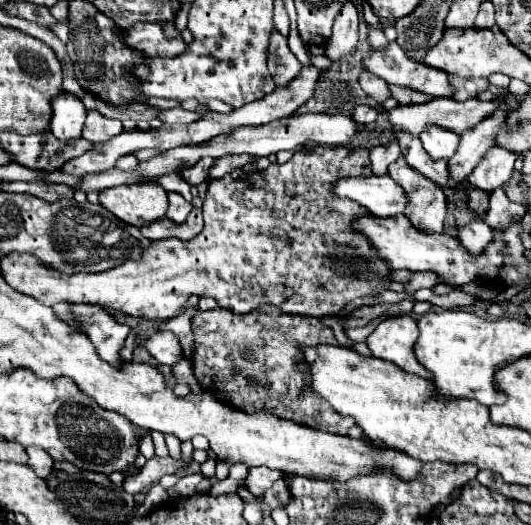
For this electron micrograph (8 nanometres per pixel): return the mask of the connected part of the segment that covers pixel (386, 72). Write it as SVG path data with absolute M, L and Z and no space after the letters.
M390 42L386 50L370 50L362 58L362 66L368 72L384 78L388 84L408 86L434 98L452 94L448 74L406 58L396 42Z

